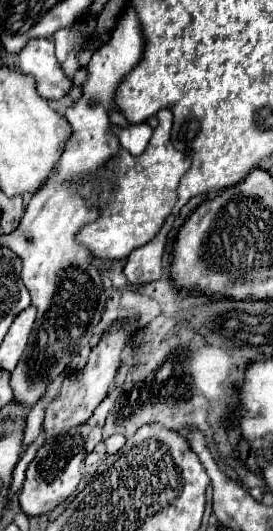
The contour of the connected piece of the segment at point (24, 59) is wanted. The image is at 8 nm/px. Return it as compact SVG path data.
M45 38L29 42L19 52L19 70L23 74L35 78L39 96L43 96L47 100L59 100L71 88L71 82L67 80L67 76L63 74L59 62L55 58L53 42L45 40Z

